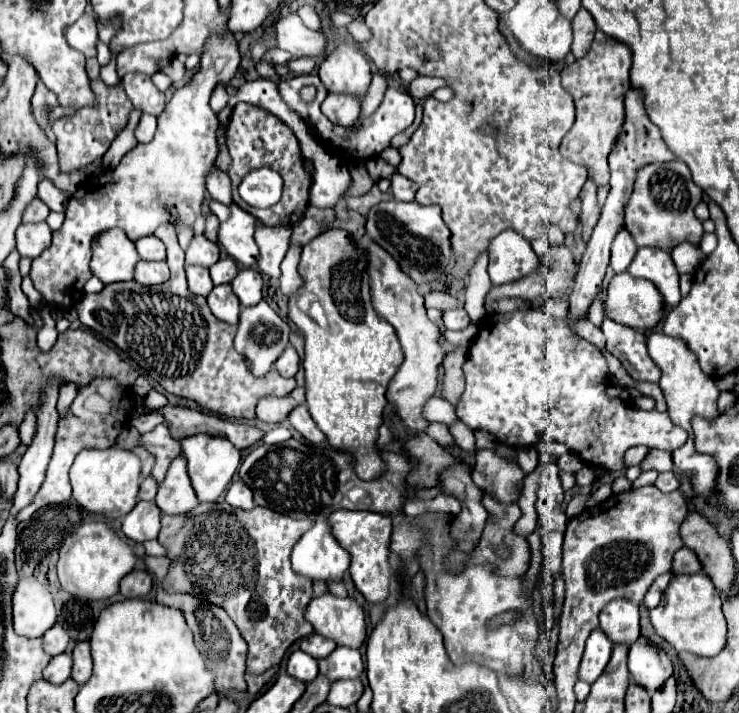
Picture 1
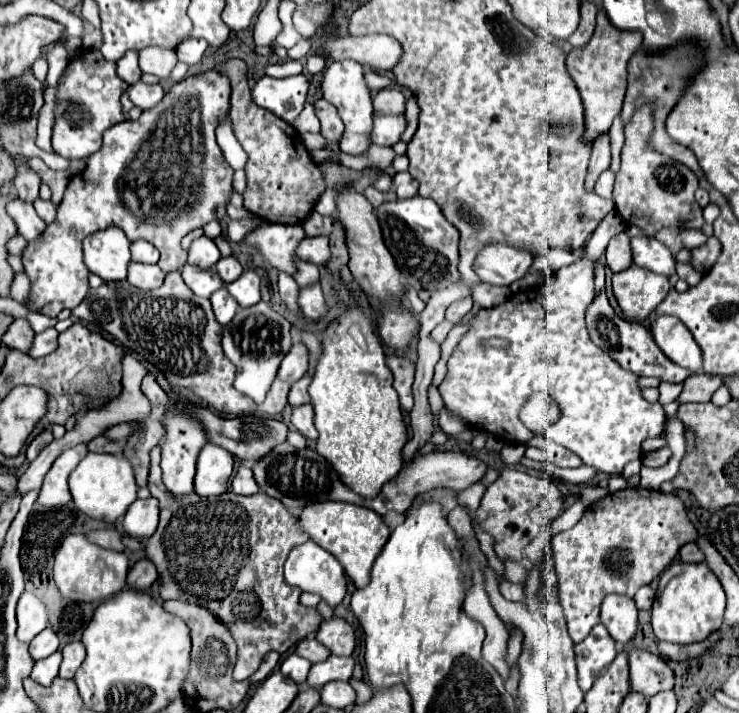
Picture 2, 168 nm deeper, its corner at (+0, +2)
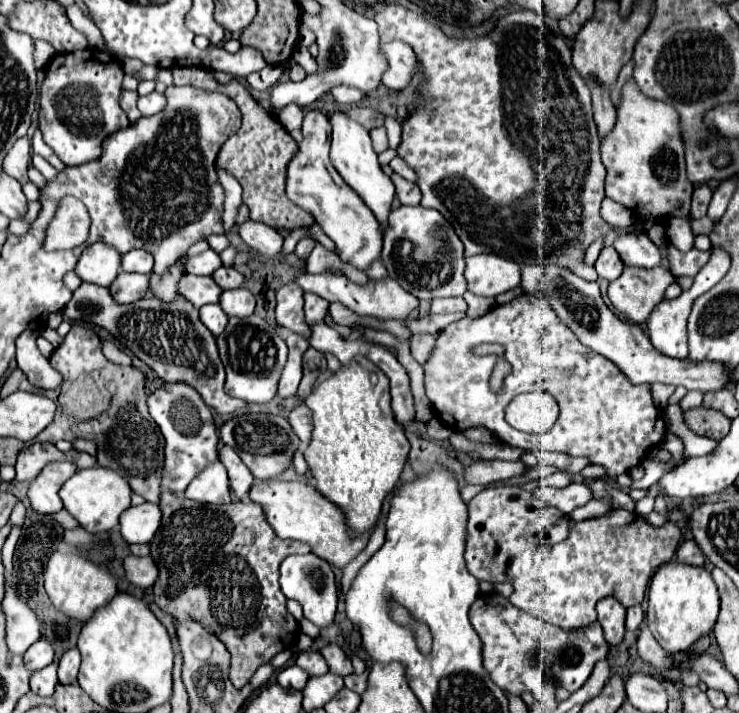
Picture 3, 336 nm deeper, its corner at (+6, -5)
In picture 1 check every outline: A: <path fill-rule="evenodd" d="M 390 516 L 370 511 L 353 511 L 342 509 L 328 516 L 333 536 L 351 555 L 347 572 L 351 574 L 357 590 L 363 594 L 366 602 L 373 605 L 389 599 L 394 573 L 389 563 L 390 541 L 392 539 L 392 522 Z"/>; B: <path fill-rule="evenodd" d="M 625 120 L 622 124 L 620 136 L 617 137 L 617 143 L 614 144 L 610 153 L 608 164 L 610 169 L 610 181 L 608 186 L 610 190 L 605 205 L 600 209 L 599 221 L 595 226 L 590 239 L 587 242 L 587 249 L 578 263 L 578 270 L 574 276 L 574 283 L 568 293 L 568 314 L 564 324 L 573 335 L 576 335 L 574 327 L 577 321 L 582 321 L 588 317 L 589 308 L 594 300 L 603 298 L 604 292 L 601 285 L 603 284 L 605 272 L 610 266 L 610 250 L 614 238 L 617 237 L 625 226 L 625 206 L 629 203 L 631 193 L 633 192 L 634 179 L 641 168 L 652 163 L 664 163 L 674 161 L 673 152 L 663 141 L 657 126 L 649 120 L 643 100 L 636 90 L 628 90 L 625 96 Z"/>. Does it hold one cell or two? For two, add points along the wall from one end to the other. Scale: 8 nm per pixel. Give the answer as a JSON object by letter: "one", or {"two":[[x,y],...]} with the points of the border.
{"A":"one","B":"one"}

